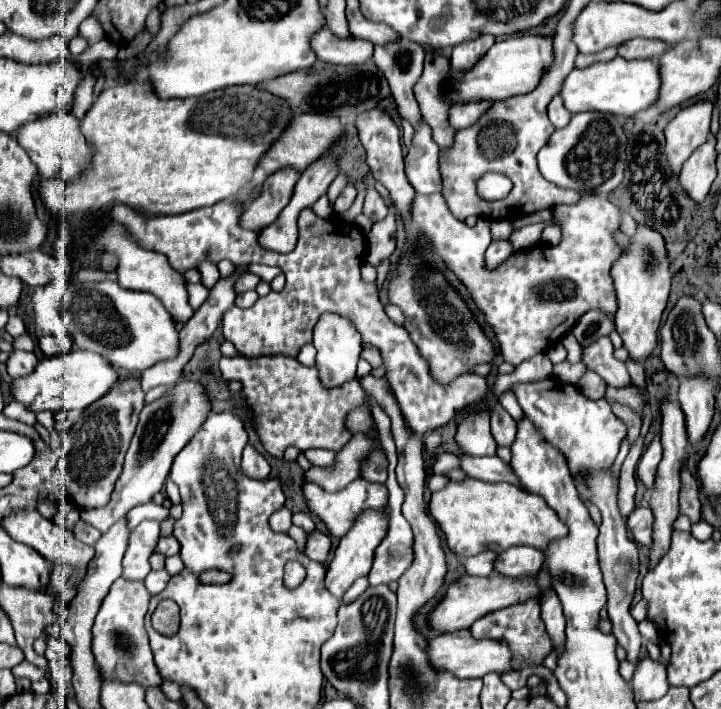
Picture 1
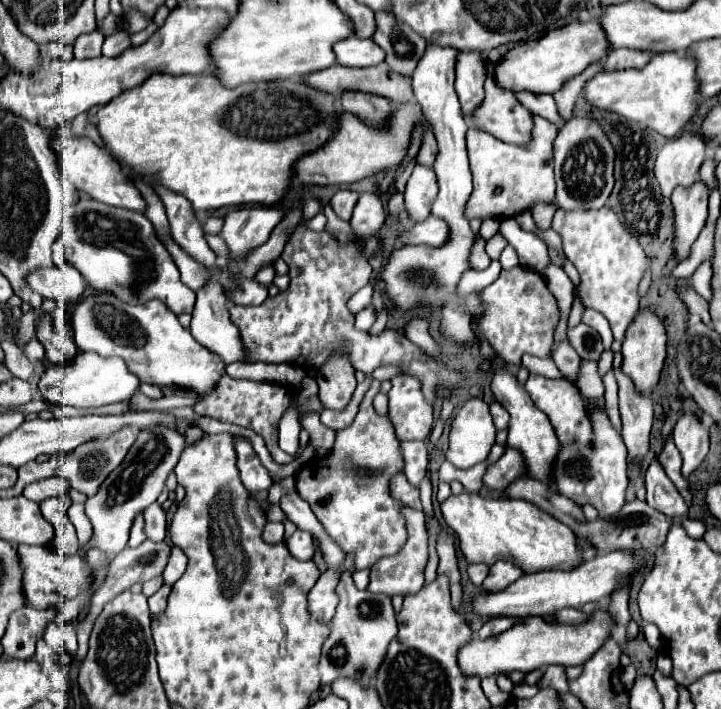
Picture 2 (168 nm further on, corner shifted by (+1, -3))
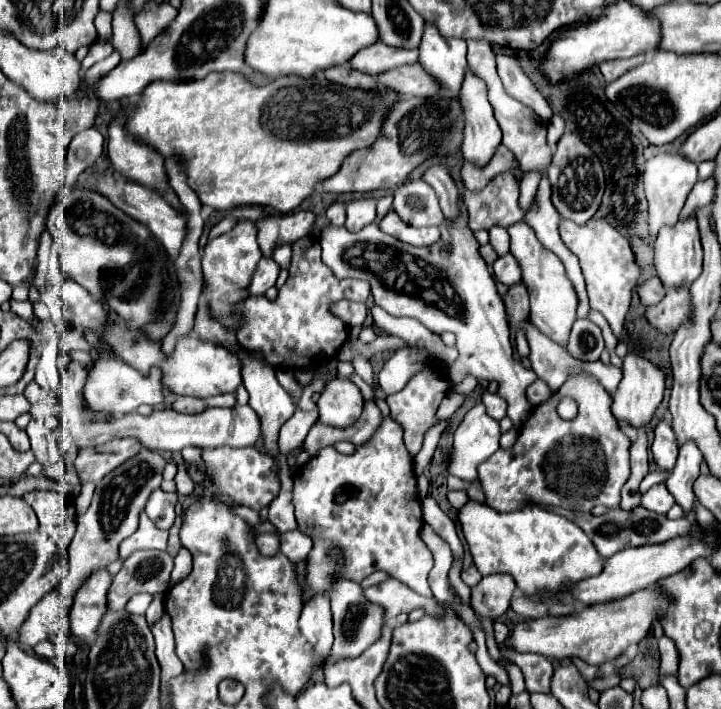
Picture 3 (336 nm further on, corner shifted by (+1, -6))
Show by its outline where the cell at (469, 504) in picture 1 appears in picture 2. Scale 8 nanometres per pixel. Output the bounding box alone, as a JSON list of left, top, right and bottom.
[441,492,581,574]

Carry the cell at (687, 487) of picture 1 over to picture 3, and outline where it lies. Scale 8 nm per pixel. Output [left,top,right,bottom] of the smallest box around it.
[651,419,677,471]

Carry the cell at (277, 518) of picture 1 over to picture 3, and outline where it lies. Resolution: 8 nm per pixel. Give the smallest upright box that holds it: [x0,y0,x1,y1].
[255,533,279,557]

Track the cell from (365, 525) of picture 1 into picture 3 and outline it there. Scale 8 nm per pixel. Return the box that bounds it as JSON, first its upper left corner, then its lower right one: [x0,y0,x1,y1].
[299,595,333,659]

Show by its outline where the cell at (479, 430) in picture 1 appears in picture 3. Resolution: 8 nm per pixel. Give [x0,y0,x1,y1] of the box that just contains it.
[449,403,499,483]

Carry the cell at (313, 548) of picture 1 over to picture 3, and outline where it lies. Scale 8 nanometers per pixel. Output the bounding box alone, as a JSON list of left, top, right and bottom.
[279,531,311,563]

